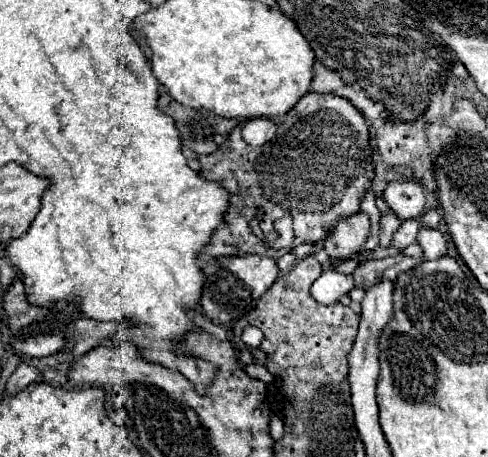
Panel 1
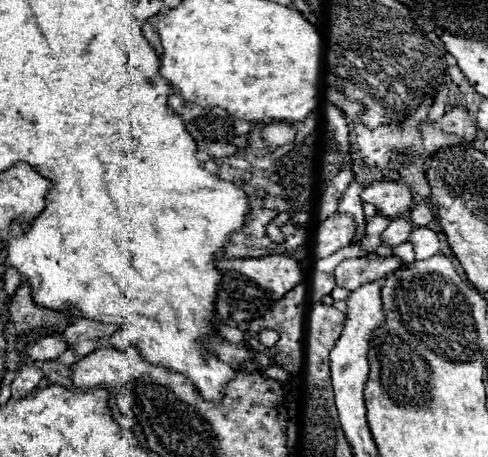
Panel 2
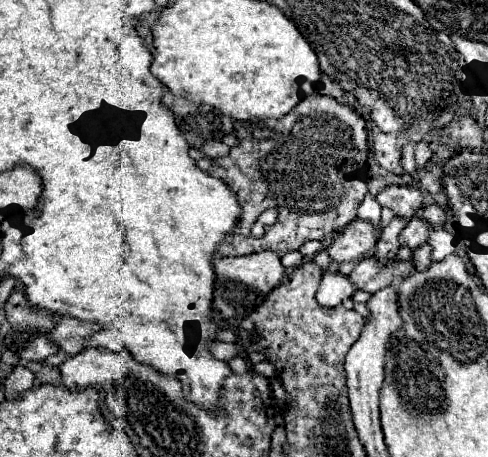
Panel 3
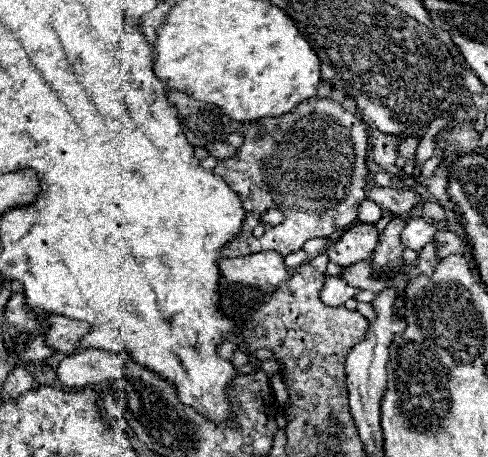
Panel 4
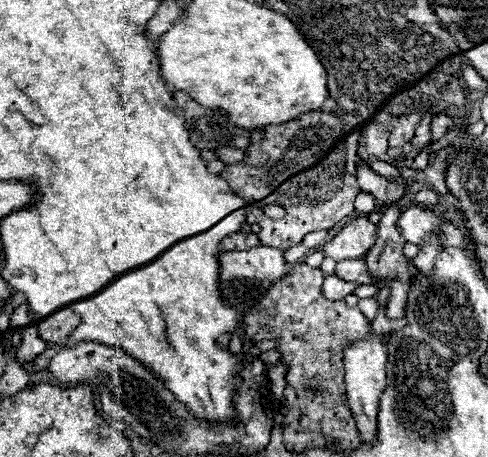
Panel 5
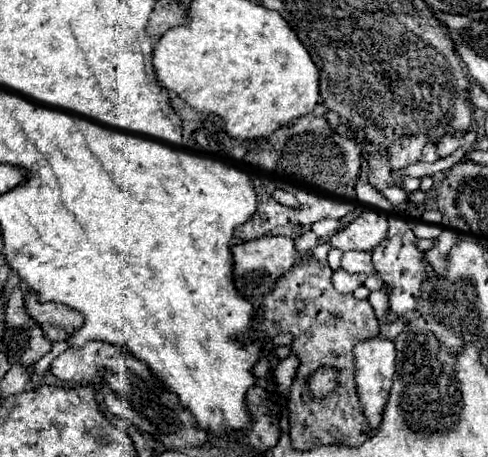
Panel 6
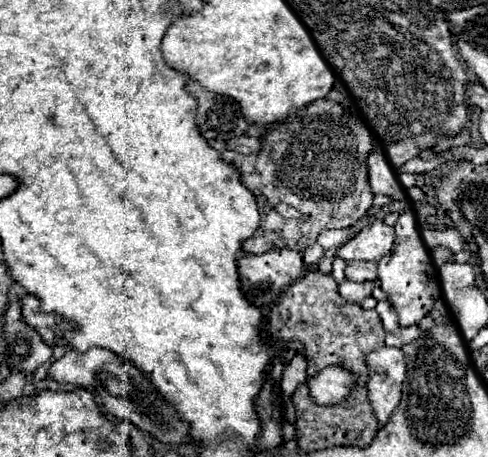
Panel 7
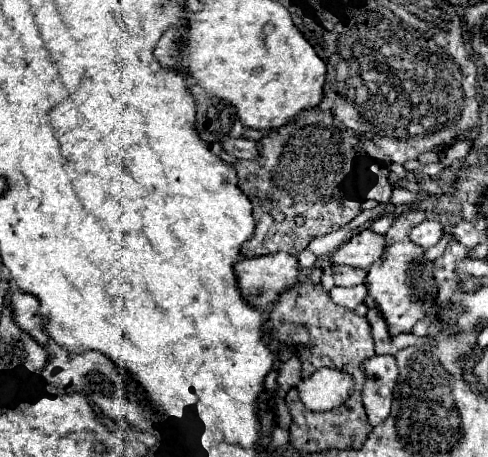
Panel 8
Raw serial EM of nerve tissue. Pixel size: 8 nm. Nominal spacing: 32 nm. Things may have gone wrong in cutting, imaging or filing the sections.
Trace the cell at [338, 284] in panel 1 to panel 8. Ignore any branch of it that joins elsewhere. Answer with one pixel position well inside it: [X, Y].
[348, 297]

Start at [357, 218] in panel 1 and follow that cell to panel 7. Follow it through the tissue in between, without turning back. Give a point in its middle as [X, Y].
[372, 242]

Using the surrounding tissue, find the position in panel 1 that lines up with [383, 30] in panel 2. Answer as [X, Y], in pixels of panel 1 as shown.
[396, 32]

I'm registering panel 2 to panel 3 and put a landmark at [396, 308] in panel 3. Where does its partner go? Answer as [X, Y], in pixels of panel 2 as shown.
[382, 306]

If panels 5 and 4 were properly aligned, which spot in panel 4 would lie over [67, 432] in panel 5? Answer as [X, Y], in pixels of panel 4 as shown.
[69, 435]

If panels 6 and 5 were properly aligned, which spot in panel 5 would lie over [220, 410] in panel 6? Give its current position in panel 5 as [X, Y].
[214, 410]

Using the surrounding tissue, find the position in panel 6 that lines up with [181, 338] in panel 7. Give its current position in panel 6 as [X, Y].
[179, 329]

